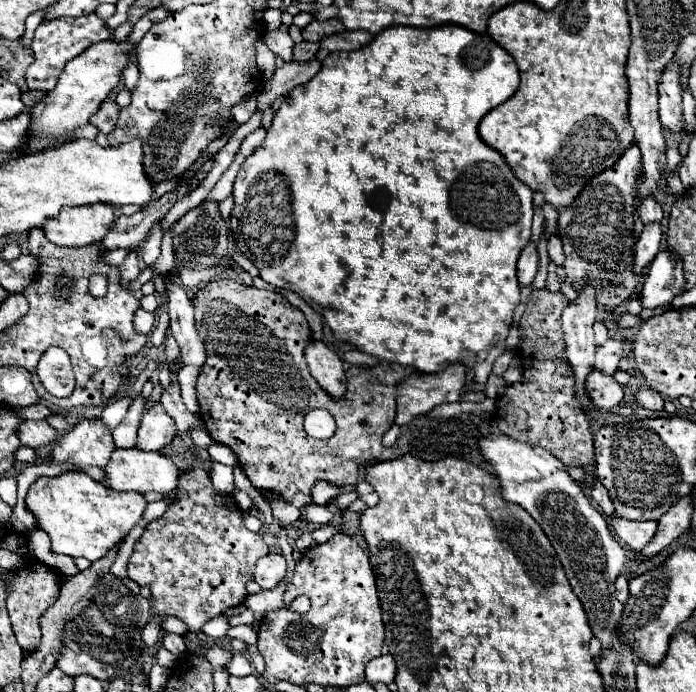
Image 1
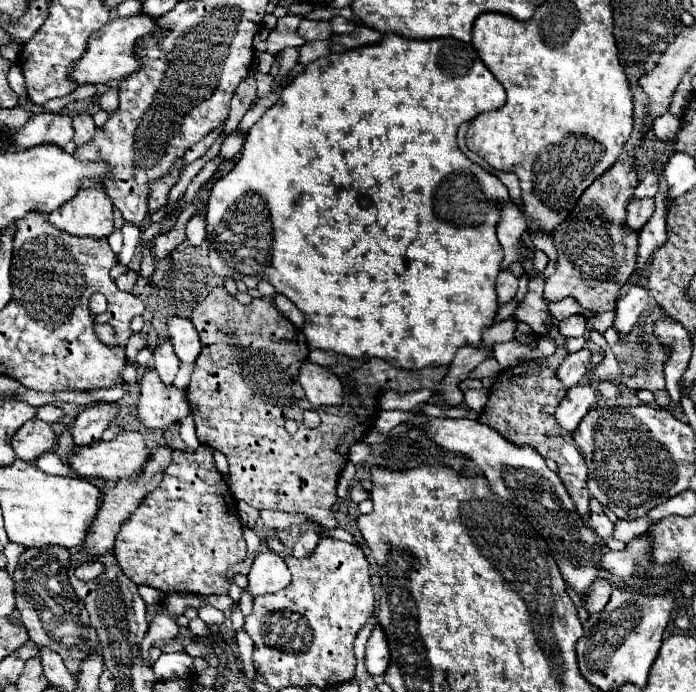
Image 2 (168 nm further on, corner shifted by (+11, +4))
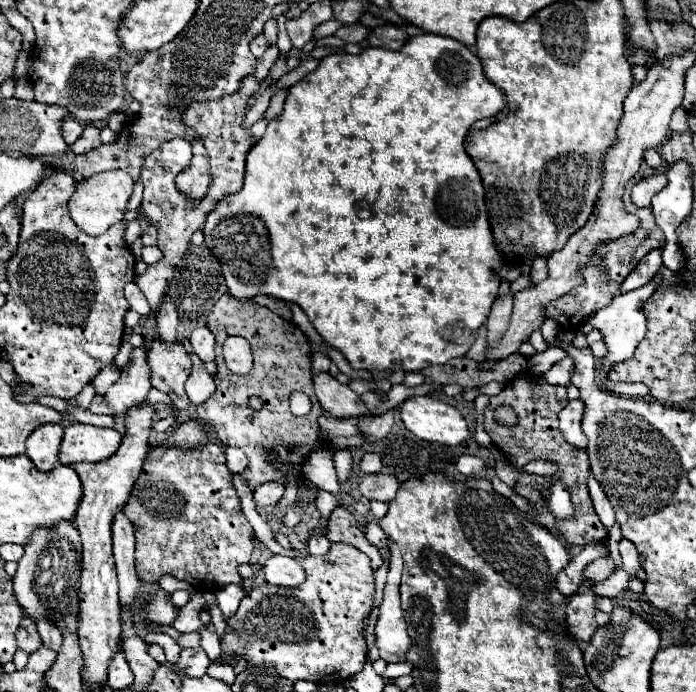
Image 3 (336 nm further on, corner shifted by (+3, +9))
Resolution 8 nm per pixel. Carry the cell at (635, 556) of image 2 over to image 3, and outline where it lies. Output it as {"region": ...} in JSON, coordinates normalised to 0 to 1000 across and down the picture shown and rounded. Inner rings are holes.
{"region":[[[868,803],[868,806],[859,806],[851,815],[845,815],[845,821],[839,824],[839,835],[862,841],[862,838],[871,838],[879,827],[885,827],[882,806],[879,803]]]}

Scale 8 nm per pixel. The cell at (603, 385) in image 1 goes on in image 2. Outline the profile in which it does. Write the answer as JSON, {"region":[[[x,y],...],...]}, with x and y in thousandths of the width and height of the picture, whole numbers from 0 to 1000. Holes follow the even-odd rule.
{"region":[[[842,556],[842,559],[822,559],[816,562],[813,574],[807,577],[807,582],[802,585],[796,603],[799,603],[799,611],[816,623],[816,626],[825,626],[825,620],[833,614],[836,603],[853,588],[856,582],[856,562],[851,556]]]}

